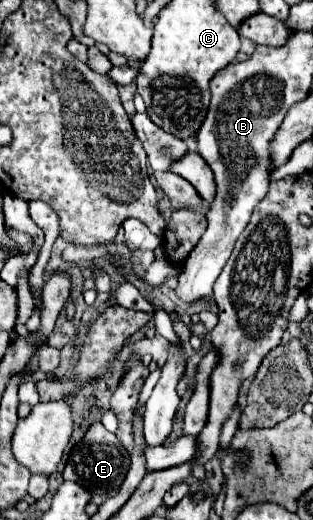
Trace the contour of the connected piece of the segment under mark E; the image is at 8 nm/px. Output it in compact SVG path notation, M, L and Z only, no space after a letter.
M93 422L89 426L87 434L73 446L67 466L61 472L61 476L63 476L63 480L83 484L85 488L89 488L91 494L107 494L107 492L117 492L117 488L123 484L129 464L131 464L129 452L117 440L117 436L107 432L101 422Z

